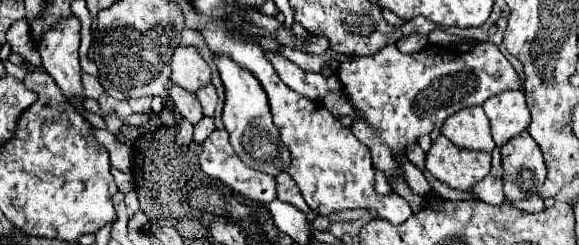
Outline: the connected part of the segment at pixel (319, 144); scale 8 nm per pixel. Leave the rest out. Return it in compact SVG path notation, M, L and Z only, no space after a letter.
M212 22L206 28L198 28L208 42L214 54L224 54L244 70L250 70L258 82L262 84L264 92L268 94L268 102L272 108L274 124L280 130L282 142L292 152L292 166L288 174L298 184L306 204L320 216L328 216L330 212L340 210L354 210L354 208L368 208L374 210L380 218L402 224L412 216L412 210L404 198L398 194L388 196L376 194L374 190L374 166L370 160L370 150L358 142L350 128L344 128L326 108L322 102L314 102L302 98L294 90L290 90L274 70L272 62L264 54L264 50L254 40L242 40L238 32L230 32L230 28L222 22Z

